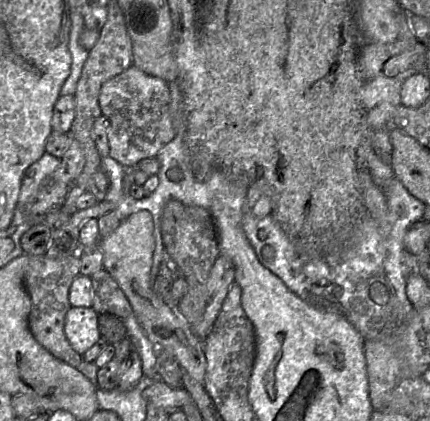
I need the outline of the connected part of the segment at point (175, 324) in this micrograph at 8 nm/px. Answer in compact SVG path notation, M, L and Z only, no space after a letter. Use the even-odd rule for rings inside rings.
M146 210L131 214L120 222L112 233L99 240L103 254L103 267L116 280L126 295L132 315L147 338L156 346L169 352L192 378L203 384L206 374L206 357L203 341L191 331L191 327L179 320L150 287L150 273L155 250L154 225L150 212Z

